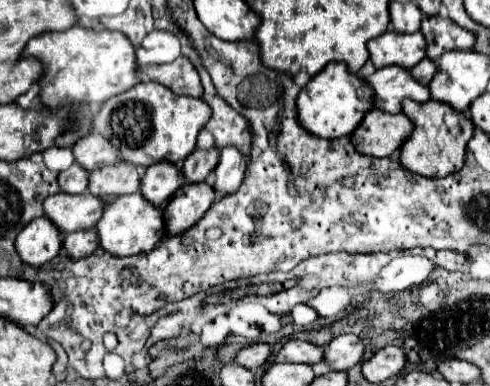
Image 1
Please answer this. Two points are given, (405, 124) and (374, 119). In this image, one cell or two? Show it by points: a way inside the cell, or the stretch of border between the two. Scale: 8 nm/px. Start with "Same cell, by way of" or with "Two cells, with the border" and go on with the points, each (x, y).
Same cell, by way of (389, 120)

